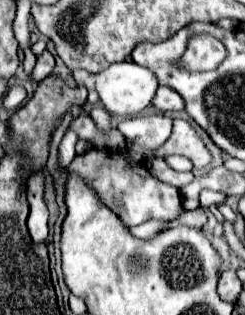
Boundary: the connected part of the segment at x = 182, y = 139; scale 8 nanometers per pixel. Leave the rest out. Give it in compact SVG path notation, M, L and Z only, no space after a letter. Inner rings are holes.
M173 119L173 133L165 141L165 145L155 153L157 157L167 157L167 155L183 155L191 159L195 169L207 167L213 161L213 155L197 135L197 131L183 119Z

